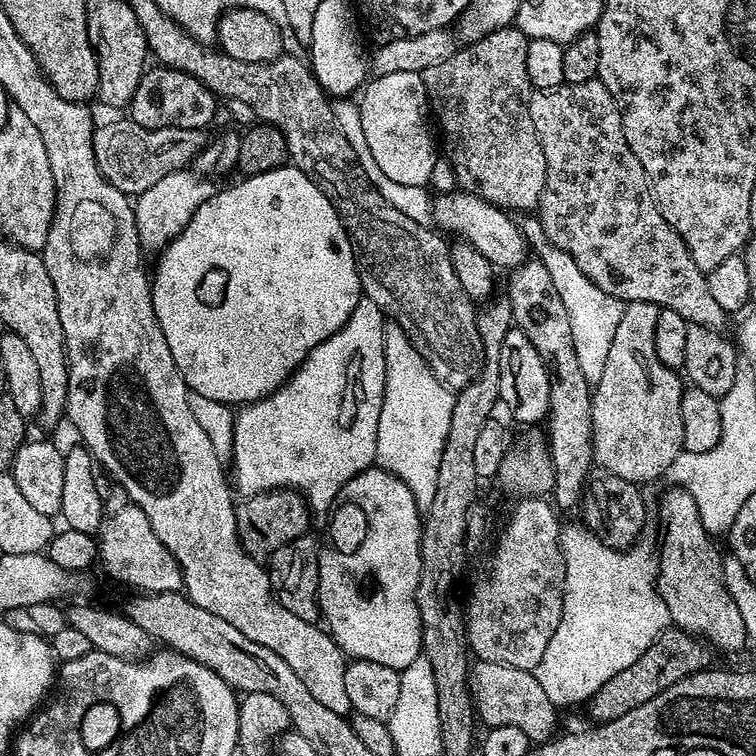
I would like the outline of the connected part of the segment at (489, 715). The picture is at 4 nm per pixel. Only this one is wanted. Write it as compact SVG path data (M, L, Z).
M476 660L468 673L468 691L474 701L474 712L484 726L518 726L530 742L547 742L553 739L556 728L557 705L546 698L546 690L538 683L535 671L518 670L498 662Z

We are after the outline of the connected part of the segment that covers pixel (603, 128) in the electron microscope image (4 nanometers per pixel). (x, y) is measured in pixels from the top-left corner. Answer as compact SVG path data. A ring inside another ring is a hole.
M599 78L577 84L562 83L556 88L535 89L528 100L528 105L530 106L530 118L534 118L534 130L538 130L538 138L542 142L542 154L546 154L546 186L542 190L542 198L538 205L540 228L544 231L543 239L566 250L566 254L570 254L570 258L574 258L574 262L578 262L578 268L590 278L590 282L594 282L594 286L598 286L598 290L606 290L606 294L610 294L622 302L629 300L650 302L657 304L661 309L674 310L674 314L682 314L682 318L689 325L697 324L717 330L723 329L725 327L723 324L730 320L729 313L724 312L722 306L718 306L718 301L710 295L707 275L698 266L694 266L694 258L690 258L690 250L686 246L686 242L682 242L682 238L672 229L670 222L666 222L666 218L662 218L656 200L652 197L652 187L648 185L648 176L642 170L642 162L638 162L634 150L630 150L630 146L626 142L620 111L610 90L606 90L606 86Z

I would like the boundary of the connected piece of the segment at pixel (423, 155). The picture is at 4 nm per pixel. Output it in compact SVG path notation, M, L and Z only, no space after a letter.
M402 70L398 74L386 74L369 79L359 93L358 103L362 114L362 130L366 134L366 143L370 146L370 154L374 158L374 162L378 162L378 170L382 170L382 174L386 174L386 178L391 178L393 182L398 182L402 186L427 185L432 171L436 168L438 144L437 141L436 144L432 141L434 128L430 123L428 95L423 75L419 72Z

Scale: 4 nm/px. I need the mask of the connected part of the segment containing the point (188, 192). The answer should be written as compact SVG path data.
M179 168L177 172L166 174L166 178L158 178L150 190L135 197L136 229L140 239L141 249L145 253L159 253L168 242L175 238L180 231L194 218L198 206L211 198L214 185L211 179L198 175L188 168Z

